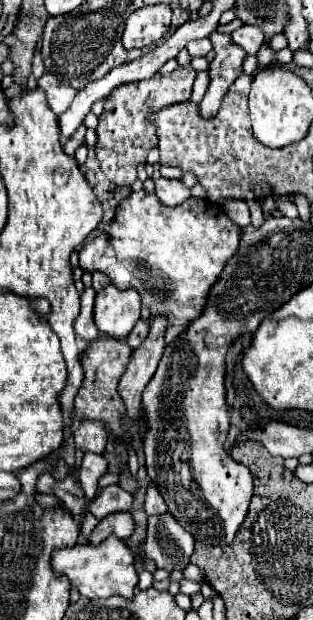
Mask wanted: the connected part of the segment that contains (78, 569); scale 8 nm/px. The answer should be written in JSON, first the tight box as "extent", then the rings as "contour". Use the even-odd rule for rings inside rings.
{"extent":[52,537,138,599],"contour":[[[108,537],[100,545],[84,543],[58,549],[52,553],[52,569],[56,571],[58,577],[62,575],[68,577],[70,585],[74,585],[80,591],[80,595],[88,599],[112,597],[112,595],[122,595],[126,599],[132,599],[134,587],[138,583],[132,551],[118,537]]]}

